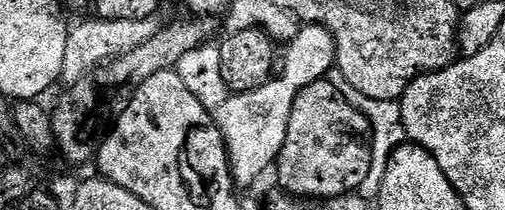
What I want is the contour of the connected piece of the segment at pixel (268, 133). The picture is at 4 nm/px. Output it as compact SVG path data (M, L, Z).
M303 25L300 28L286 44L287 52L284 55L282 52L278 74L257 89L240 95L229 94L224 104L213 112L215 124L227 146L227 159L231 162L236 188L253 186L270 167L272 170L276 166L281 145L285 145L289 113L293 113L297 93L324 78L328 74L326 71L335 67L335 39L332 35L322 25Z

